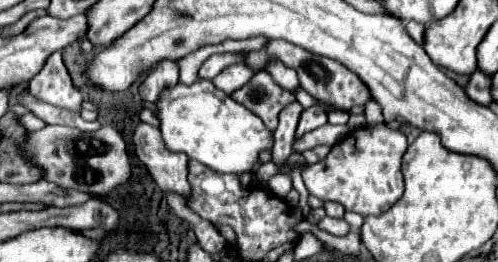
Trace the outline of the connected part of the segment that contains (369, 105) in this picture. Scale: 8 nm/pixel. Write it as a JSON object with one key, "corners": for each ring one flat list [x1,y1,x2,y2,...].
{"corners":[[370,100,366,103,364,106,364,115,366,117,367,126,369,128,384,122,381,107,374,100]]}

